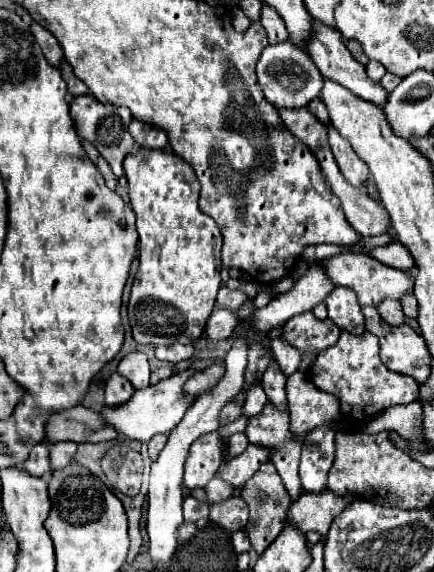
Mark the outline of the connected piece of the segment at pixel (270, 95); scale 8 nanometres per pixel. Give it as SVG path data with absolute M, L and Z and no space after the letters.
M283 41L263 49L263 55L259 57L257 63L257 79L269 103L273 103L275 107L291 107L291 109L305 107L311 99L319 97L323 87L323 75L315 67L315 63L303 49L293 47L291 41Z

